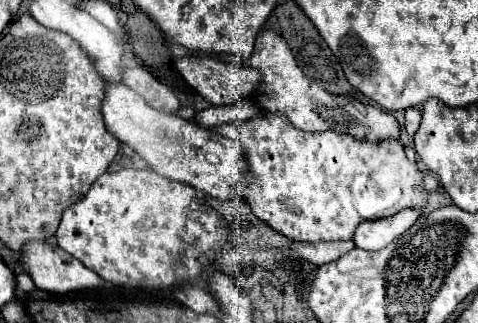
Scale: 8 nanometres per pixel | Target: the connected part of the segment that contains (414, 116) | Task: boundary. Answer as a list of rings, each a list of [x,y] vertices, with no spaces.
[[[412,107],[410,111],[406,111],[406,123],[404,123],[404,127],[406,127],[406,133],[408,135],[414,135],[416,131],[418,131],[418,127],[420,127],[420,109],[418,107]]]

